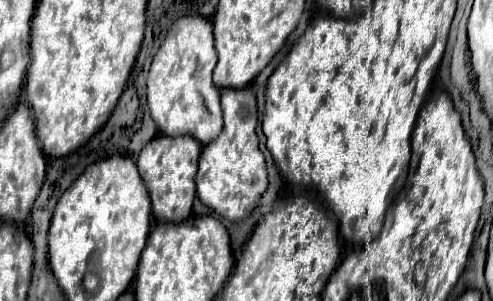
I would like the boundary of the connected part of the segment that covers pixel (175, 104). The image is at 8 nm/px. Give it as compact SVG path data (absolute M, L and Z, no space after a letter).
M203 16L179 18L153 56L147 76L147 106L161 134L193 134L201 144L217 138L223 126L223 112L219 106L221 90L213 84L215 64L213 24Z

